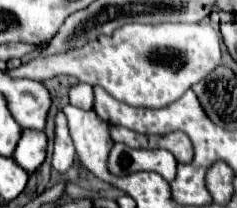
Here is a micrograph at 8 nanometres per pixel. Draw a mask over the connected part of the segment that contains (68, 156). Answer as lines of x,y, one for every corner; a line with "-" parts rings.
57,112
55,116
55,152
53,152
53,168
57,172
67,172
73,166
75,160
75,146
69,136
67,120
63,112

